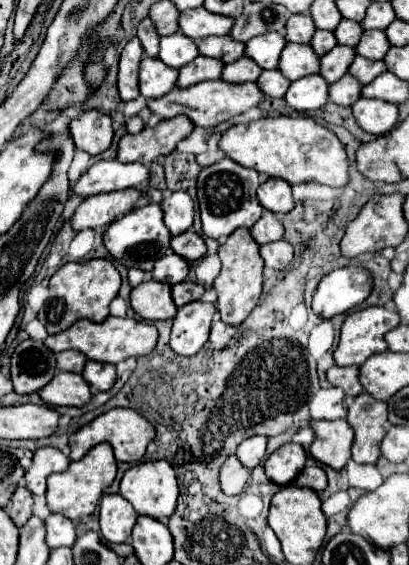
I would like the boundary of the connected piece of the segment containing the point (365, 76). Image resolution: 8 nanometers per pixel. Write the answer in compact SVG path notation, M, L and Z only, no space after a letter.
M359 55L351 61L349 65L349 75L353 75L361 85L371 83L377 75L381 75L385 71L385 63L383 61L371 61L371 59L361 59Z

